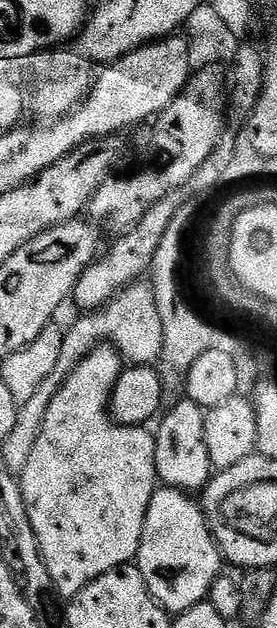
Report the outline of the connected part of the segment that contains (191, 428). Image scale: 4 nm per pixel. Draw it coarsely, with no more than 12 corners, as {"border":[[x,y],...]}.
{"border":[[184,399],[153,435],[159,480],[188,494],[213,475],[205,409]]}

